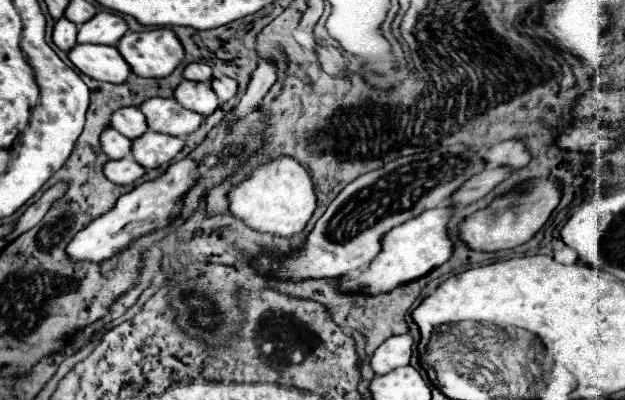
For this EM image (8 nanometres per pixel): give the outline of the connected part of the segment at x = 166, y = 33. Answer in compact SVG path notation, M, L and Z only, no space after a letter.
M152 29L144 33L128 31L116 47L134 75L154 73L142 77L170 75L184 59L184 49L170 29Z

